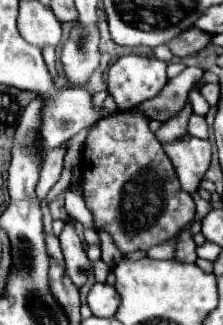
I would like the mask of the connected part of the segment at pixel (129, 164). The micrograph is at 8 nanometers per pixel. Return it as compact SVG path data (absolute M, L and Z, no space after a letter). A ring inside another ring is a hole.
M137 111L111 113L91 127L83 145L79 169L83 199L93 213L95 231L109 233L123 255L137 249L145 251L177 237L195 217L191 195L181 189L171 159L151 133L147 117ZM143 189L161 189L157 211L155 205L147 201L149 195Z

